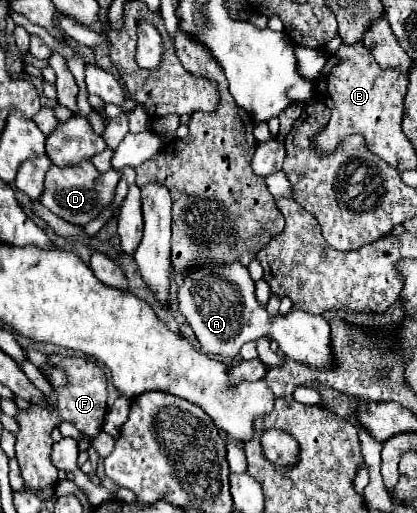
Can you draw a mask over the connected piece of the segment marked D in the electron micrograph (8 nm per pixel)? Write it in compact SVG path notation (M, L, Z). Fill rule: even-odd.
M85 160L77 166L69 166L69 168L51 166L47 180L45 180L45 192L41 196L41 204L47 210L51 210L53 214L61 216L63 220L83 226L83 224L95 220L97 214L101 214L103 210L107 210L111 206L119 178L121 178L121 174L117 170L99 172L93 166L93 162L89 162L89 160Z

